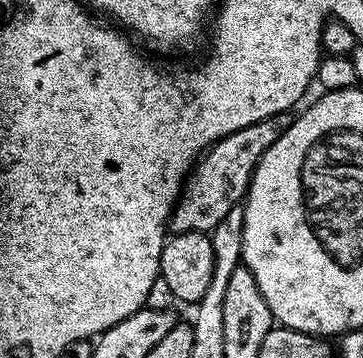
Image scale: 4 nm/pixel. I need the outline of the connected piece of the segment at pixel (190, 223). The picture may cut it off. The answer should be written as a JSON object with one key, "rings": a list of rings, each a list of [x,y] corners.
{"rings":[[[279,111],[275,115],[265,117],[261,121],[253,121],[253,125],[245,125],[245,129],[237,129],[237,133],[229,133],[229,137],[219,139],[212,147],[207,148],[199,156],[199,162],[191,169],[185,184],[185,190],[179,195],[169,220],[169,227],[176,235],[190,231],[211,232],[222,221],[229,209],[240,206],[246,193],[247,186],[255,172],[255,166],[261,157],[285,133],[293,118],[291,111]]]}

